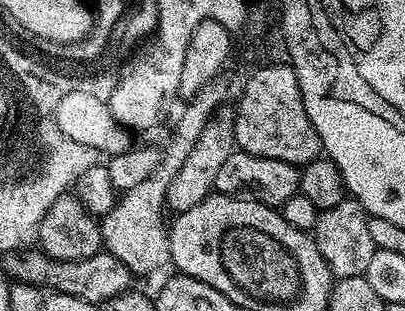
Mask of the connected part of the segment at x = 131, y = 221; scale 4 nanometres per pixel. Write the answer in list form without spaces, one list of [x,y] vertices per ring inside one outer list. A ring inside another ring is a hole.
[[[215,79],[205,83],[185,102],[187,104],[174,125],[166,130],[161,141],[158,141],[158,161],[156,167],[150,171],[149,177],[140,181],[135,187],[121,192],[112,209],[101,218],[99,226],[103,248],[120,260],[133,276],[148,275],[171,264],[171,239],[166,205],[168,185],[183,167],[184,160],[196,145],[204,125],[221,104],[220,99],[224,93],[221,81]]]

